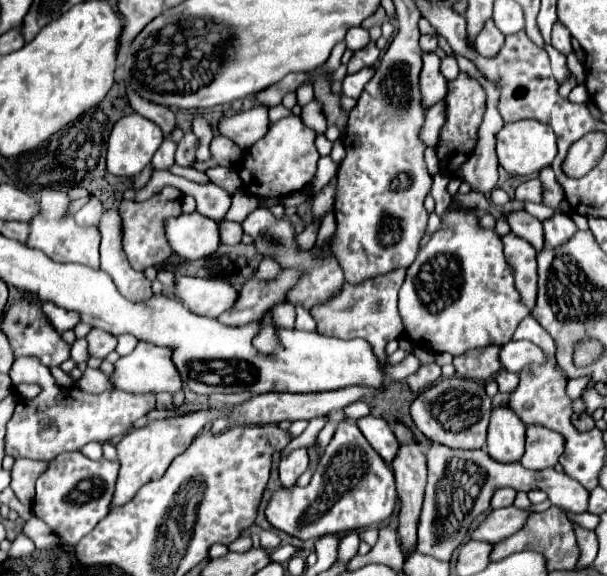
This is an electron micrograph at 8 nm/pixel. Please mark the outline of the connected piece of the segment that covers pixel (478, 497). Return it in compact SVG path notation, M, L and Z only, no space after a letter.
M430 444L426 448L428 460L428 486L424 496L424 508L418 526L418 544L416 552L434 556L438 560L450 560L454 550L468 538L468 530L476 516L484 514L490 508L490 496L494 490L510 486L514 490L530 492L544 490L554 506L560 506L566 512L580 514L588 510L590 492L582 488L576 480L554 468L544 472L532 472L520 464L500 464L492 460L484 450L454 450L444 444Z

